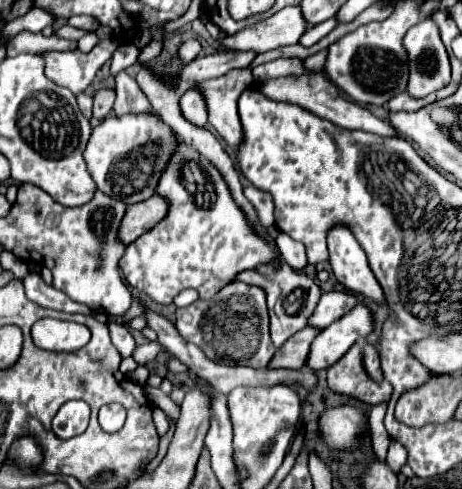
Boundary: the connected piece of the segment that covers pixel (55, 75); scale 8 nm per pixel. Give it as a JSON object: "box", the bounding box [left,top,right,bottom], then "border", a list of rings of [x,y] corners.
{"box":[45,39,117,95],"border":[[[101,39],[89,53],[83,53],[79,49],[61,53],[49,51],[45,53],[45,75],[53,83],[67,87],[79,95],[91,85],[97,69],[101,69],[103,63],[113,57],[115,49],[117,41],[113,45],[113,39]]]}

